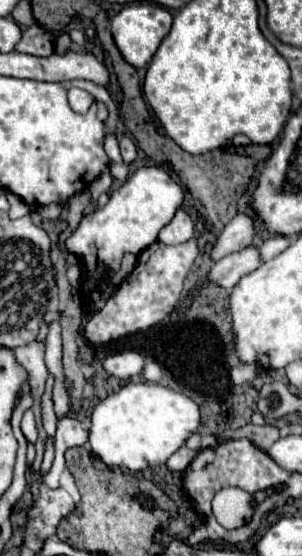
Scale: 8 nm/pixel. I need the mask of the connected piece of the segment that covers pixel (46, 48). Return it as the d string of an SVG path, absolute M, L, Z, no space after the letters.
M34 23L22 33L22 39L16 45L16 51L36 55L36 57L50 57L54 53L54 35Z

